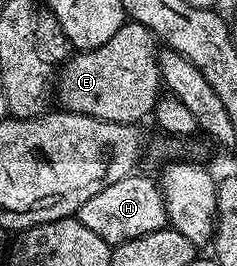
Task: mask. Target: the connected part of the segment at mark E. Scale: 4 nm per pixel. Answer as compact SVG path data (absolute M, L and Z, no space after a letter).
M126 20L122 24L122 28L118 28L118 32L114 32L114 36L110 36L110 40L106 40L106 44L102 44L98 48L93 50L82 50L73 53L73 58L65 64L64 67L59 67L58 77L54 82L54 98L63 109L74 112L75 114L85 114L86 116L94 116L98 120L110 120L111 122L117 122L118 124L126 124L127 122L133 124L143 123L143 118L153 113L156 108L156 99L161 97L162 94L162 83L160 80L160 60L158 57L158 39L155 34L152 34L147 30L142 24L133 22L131 20Z

